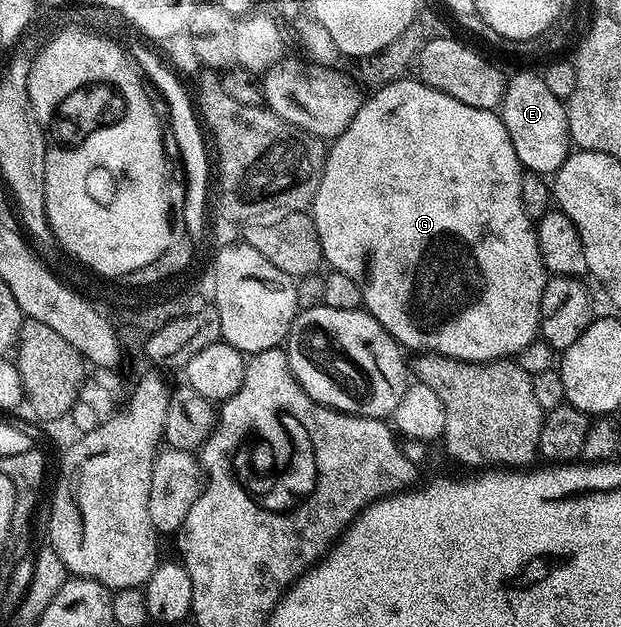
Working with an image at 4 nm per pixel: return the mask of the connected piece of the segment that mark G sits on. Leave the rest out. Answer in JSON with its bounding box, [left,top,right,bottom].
[310,79,550,361]

